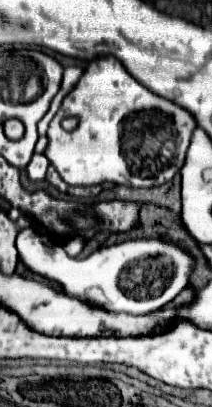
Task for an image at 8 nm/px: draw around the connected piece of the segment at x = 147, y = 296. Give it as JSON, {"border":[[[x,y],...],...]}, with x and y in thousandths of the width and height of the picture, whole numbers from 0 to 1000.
{"border":[[[113,563],[75,587],[75,612],[113,651],[292,700],[292,710],[406,744],[519,759],[538,769],[689,774],[792,749],[858,710],[887,705],[925,636],[896,617],[802,587],[613,587],[519,607],[472,607],[406,636],[321,631],[311,617],[245,597],[236,582],[170,563]]]}

